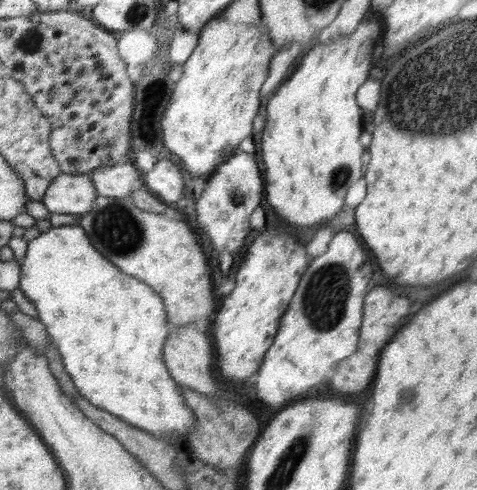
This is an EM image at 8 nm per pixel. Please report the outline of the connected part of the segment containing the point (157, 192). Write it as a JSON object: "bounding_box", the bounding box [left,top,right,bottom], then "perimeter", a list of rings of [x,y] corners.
{"bounding_box":[143,160,185,204],"perimeter":[[[162,160],[147,173],[143,173],[144,187],[163,202],[172,204],[183,198],[185,181],[183,171],[175,162]]]}

